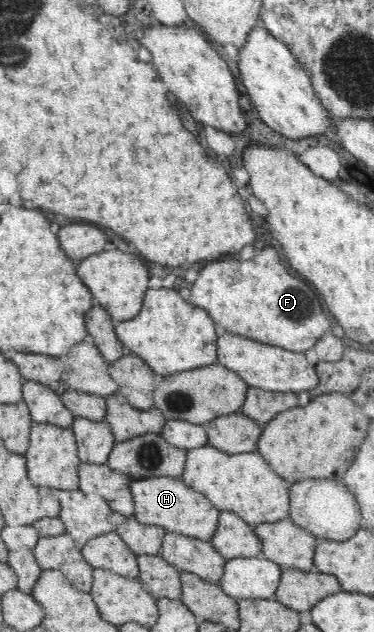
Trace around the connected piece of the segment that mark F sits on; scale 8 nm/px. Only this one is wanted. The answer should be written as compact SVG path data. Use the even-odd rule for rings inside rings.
M274 247L262 249L250 261L208 263L189 288L187 301L205 309L216 325L263 344L302 353L313 348L330 327L314 287L290 275Z

